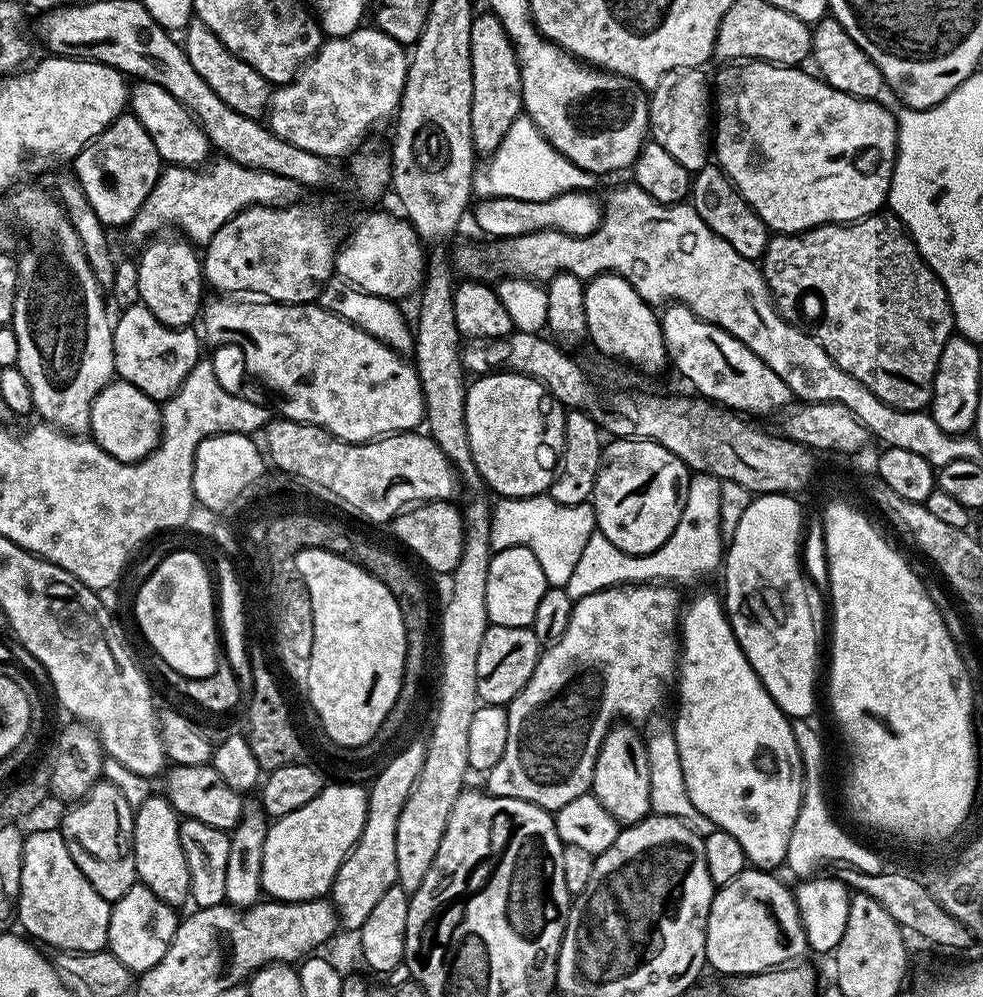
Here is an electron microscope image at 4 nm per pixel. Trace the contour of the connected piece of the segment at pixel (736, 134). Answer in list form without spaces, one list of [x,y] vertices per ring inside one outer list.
[[[765,60],[751,62],[728,62],[716,72],[714,76],[714,160],[731,180],[732,185],[746,198],[746,202],[756,211],[758,218],[773,233],[791,234],[805,232],[816,228],[820,224],[851,224],[853,220],[863,220],[866,216],[873,216],[875,212],[885,207],[892,171],[896,165],[896,143],[898,130],[896,129],[897,117],[892,116],[888,108],[880,105],[879,99],[863,100],[854,98],[850,94],[842,94],[842,90],[834,90],[819,75],[811,71],[803,72],[800,66],[785,66],[782,64],[768,64]]]

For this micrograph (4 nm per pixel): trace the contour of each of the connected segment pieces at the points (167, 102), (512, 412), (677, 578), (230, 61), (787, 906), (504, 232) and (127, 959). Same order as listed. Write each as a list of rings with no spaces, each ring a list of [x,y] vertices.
[[[136,80],[130,88],[130,112],[138,118],[138,122],[142,122],[146,134],[150,134],[150,142],[154,142],[154,150],[158,150],[165,165],[196,168],[209,159],[207,134],[200,129],[200,124],[188,113],[186,106],[182,106],[174,94],[162,90],[162,86]]]
[[[493,372],[491,374],[481,375],[479,378],[467,385],[468,393],[466,394],[466,434],[470,438],[470,450],[472,457],[476,463],[476,469],[480,472],[481,481],[485,485],[489,484],[494,491],[500,492],[504,498],[519,498],[521,496],[539,496],[547,493],[552,486],[552,479],[556,477],[560,466],[560,455],[564,449],[564,418],[566,409],[563,404],[558,403],[552,393],[548,392],[534,378],[523,376],[522,374],[514,374],[513,372]]]
[[[705,472],[695,473],[688,482],[686,502],[682,506],[682,518],[678,518],[678,526],[674,526],[670,538],[666,538],[666,542],[662,542],[662,546],[658,546],[658,550],[654,550],[648,556],[631,556],[618,550],[618,546],[614,546],[614,542],[610,542],[610,538],[606,538],[599,530],[590,534],[590,542],[586,542],[582,555],[578,557],[578,563],[570,574],[567,590],[572,601],[586,598],[598,590],[618,588],[622,584],[671,582],[673,585],[681,586],[680,584],[696,584],[703,576],[712,576],[715,572],[717,575],[721,571],[722,561],[726,555],[726,532],[720,529],[720,507],[724,504],[720,488],[721,481],[715,476],[708,476]]]
[[[193,19],[192,23],[183,29],[182,43],[186,58],[190,58],[190,66],[198,70],[202,82],[206,82],[206,86],[210,86],[210,90],[214,90],[214,94],[218,94],[218,98],[222,98],[222,102],[230,106],[230,110],[251,120],[265,119],[268,99],[271,98],[274,88],[266,78],[262,78],[262,74],[258,74],[258,70],[254,70],[254,66],[242,62],[242,58],[238,58],[238,54],[228,49],[226,42],[222,42],[222,38],[218,38],[218,34],[210,30],[210,26],[198,19]]]
[[[755,866],[745,867],[738,878],[719,885],[712,893],[712,905],[706,922],[706,964],[709,969],[724,976],[739,978],[757,976],[771,968],[783,968],[799,961],[803,952],[809,951],[808,939],[802,926],[800,911],[796,905],[796,894],[787,888],[771,871]]]
[[[577,190],[575,192],[563,192],[554,198],[546,198],[545,200],[489,196],[475,201],[470,216],[476,219],[477,226],[486,235],[496,236],[497,241],[510,240],[513,236],[541,232],[542,230],[558,230],[571,236],[585,236],[600,225],[602,215],[601,201],[595,200],[592,195],[591,191]]]
[[[138,882],[112,904],[107,951],[113,952],[118,962],[126,965],[133,974],[150,970],[172,944],[178,923],[176,912],[173,905],[162,902],[162,898],[154,894],[154,890]]]

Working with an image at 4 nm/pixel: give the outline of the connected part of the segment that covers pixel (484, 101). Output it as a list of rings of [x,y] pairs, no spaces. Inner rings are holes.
[[[490,10],[473,15],[470,26],[470,66],[474,74],[474,102],[470,106],[472,145],[481,157],[487,158],[502,146],[506,130],[522,114],[522,78],[514,46],[502,30],[502,22]]]

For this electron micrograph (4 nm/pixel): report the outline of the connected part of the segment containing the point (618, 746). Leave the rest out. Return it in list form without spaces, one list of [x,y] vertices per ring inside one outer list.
[[[620,722],[612,727],[606,734],[606,738],[602,742],[602,746],[598,750],[598,758],[596,759],[596,765],[592,771],[592,787],[590,789],[591,795],[598,798],[598,802],[602,802],[602,806],[606,806],[606,810],[610,810],[610,814],[615,818],[615,820],[620,821],[621,825],[627,826],[629,824],[637,824],[640,820],[644,819],[645,816],[652,812],[652,807],[650,806],[650,762],[648,761],[648,746],[643,735],[640,736],[635,732],[633,725],[628,722]]]

